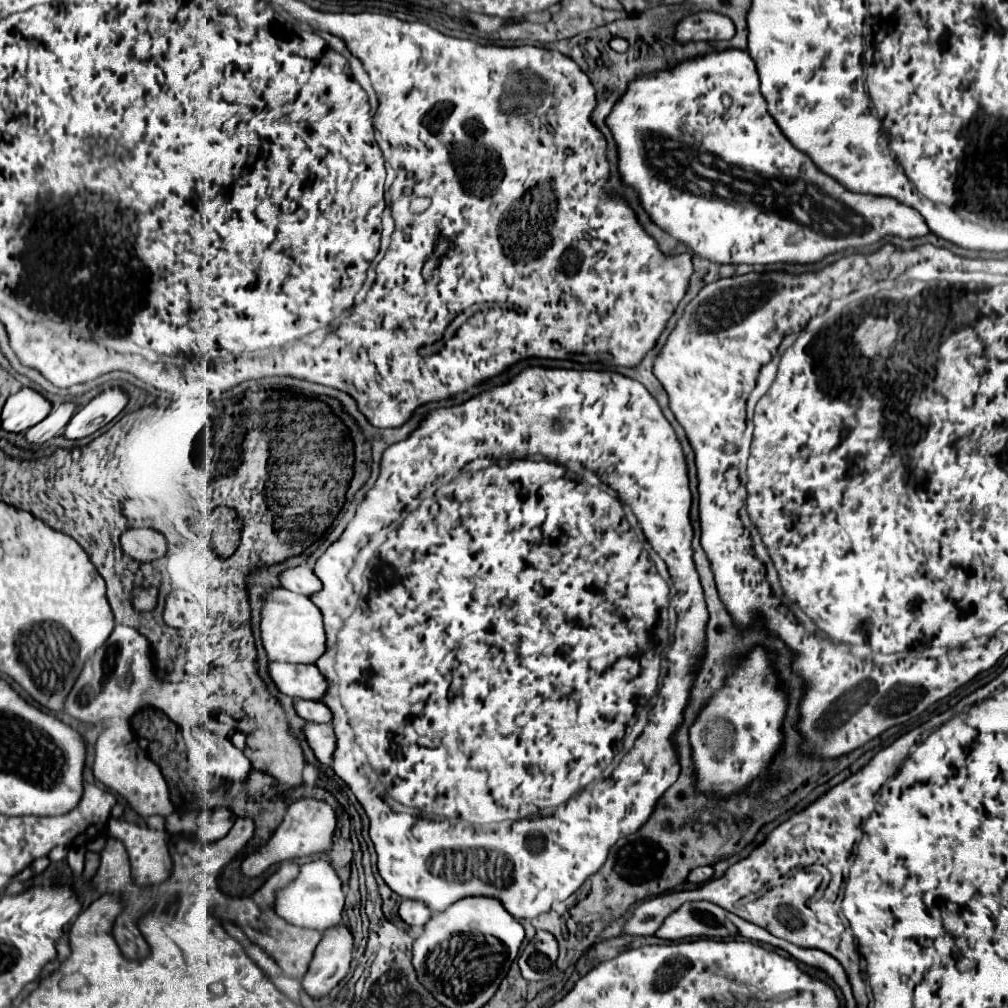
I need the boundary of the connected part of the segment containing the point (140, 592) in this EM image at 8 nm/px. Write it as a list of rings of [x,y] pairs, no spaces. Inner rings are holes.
[[[138,588],[134,590],[134,608],[140,608],[140,610],[152,610],[154,604],[156,604],[156,596],[158,596],[158,590],[156,588]]]

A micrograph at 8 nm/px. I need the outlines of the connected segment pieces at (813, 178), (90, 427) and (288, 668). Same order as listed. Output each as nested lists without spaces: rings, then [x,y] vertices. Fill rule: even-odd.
[[[742,50],[712,52],[712,54],[706,54],[706,56],[698,56],[694,60],[686,60],[682,64],[678,64],[674,70],[662,70],[662,72],[658,72],[654,76],[640,78],[640,80],[632,82],[628,86],[626,94],[612,108],[612,112],[610,112],[606,122],[612,128],[614,140],[618,144],[618,158],[620,158],[618,160],[618,168],[620,168],[622,180],[626,184],[634,186],[640,192],[642,206],[646,208],[650,218],[660,228],[664,228],[670,236],[674,236],[676,240],[688,244],[698,256],[708,258],[710,262],[716,262],[716,264],[730,264],[730,262],[736,262],[736,264],[742,264],[742,262],[744,264],[774,264],[774,262],[812,264],[812,262],[818,262],[818,260],[822,260],[824,256],[828,256],[832,252],[838,252],[838,250],[856,248],[856,246],[864,246],[864,244],[874,244],[874,242],[882,240],[888,234],[896,234],[900,238],[916,238],[916,236],[924,236],[924,234],[930,232],[926,222],[924,222],[924,218],[918,212],[914,212],[912,208],[908,208],[908,206],[904,206],[904,204],[900,204],[900,202],[896,202],[892,198],[850,192],[838,180],[834,180],[832,176],[824,174],[822,170],[818,170],[814,166],[814,162],[806,154],[796,150],[788,142],[788,138],[782,134],[782,130],[778,128],[774,118],[768,114],[766,100],[760,94],[760,82],[758,82],[756,66],[754,66],[754,60],[750,58],[748,52],[742,52]],[[676,200],[680,200],[680,204],[684,208],[688,206],[690,210],[676,210]]]
[[[122,388],[102,390],[94,400],[90,400],[82,410],[78,410],[72,416],[64,436],[70,440],[78,440],[94,434],[98,428],[114,420],[124,410],[126,404],[128,404],[128,394]]]
[[[270,662],[270,676],[278,690],[298,700],[322,700],[328,690],[328,680],[316,666]]]

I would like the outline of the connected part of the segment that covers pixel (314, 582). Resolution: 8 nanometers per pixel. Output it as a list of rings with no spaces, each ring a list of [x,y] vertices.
[[[298,566],[298,568],[286,570],[280,576],[280,582],[286,590],[298,592],[298,594],[304,594],[304,596],[312,596],[312,594],[322,590],[322,582],[314,574],[314,570],[308,568],[308,566]]]

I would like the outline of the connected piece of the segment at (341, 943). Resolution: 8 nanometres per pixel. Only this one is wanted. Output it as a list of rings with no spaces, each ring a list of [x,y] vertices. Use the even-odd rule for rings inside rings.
[[[338,924],[328,928],[316,946],[308,972],[302,978],[304,990],[316,998],[328,994],[342,980],[342,976],[348,974],[352,952],[354,936],[348,926]]]

